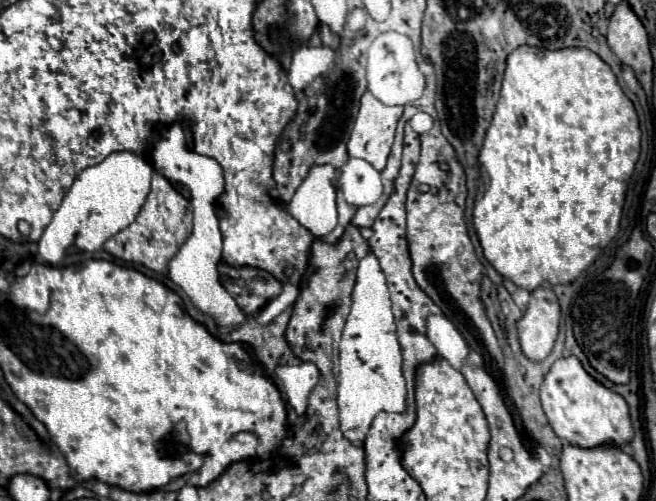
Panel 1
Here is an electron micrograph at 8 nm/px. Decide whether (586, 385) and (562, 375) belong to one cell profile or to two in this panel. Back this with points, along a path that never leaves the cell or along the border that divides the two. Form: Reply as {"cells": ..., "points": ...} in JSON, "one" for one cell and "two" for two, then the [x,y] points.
{"cells":"one","points":[[580,372]]}

